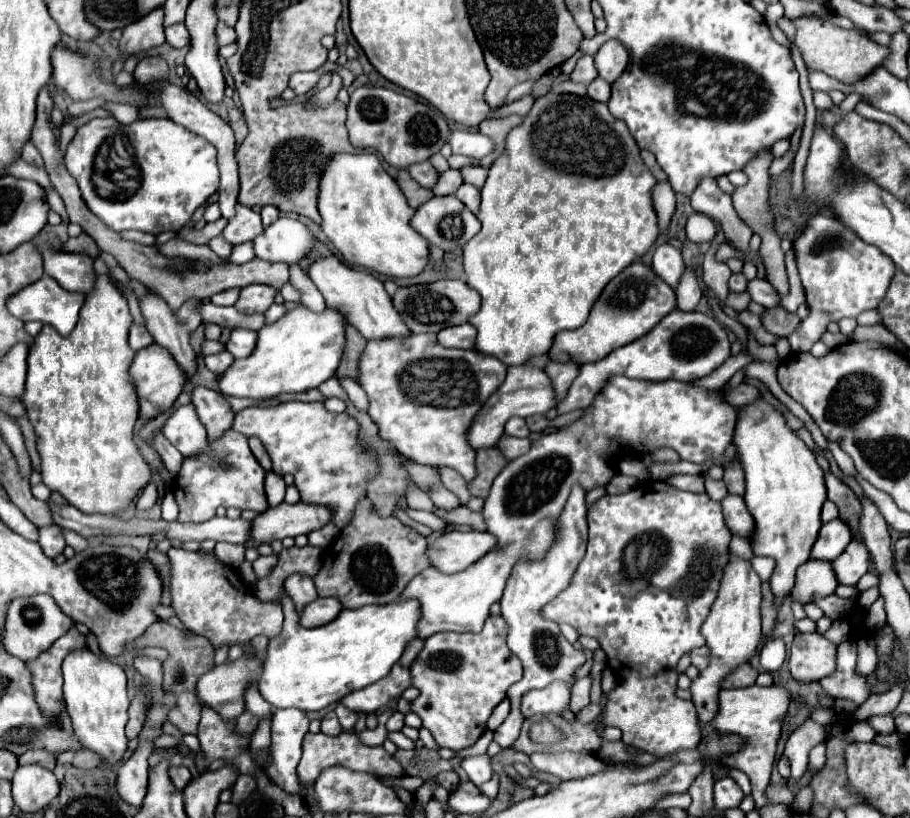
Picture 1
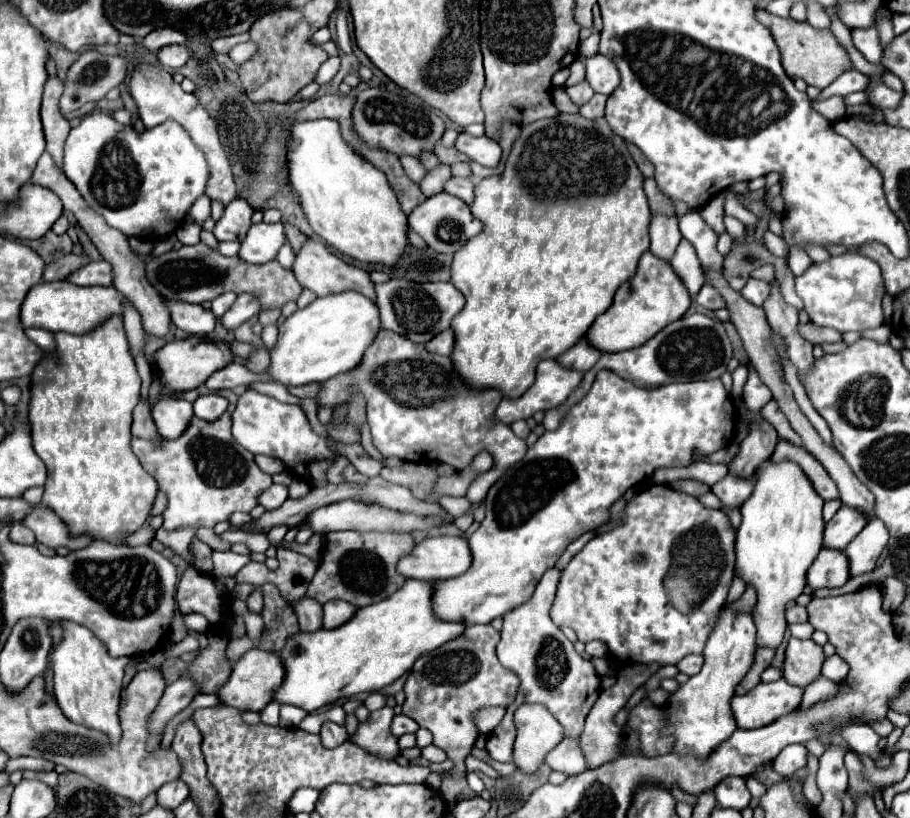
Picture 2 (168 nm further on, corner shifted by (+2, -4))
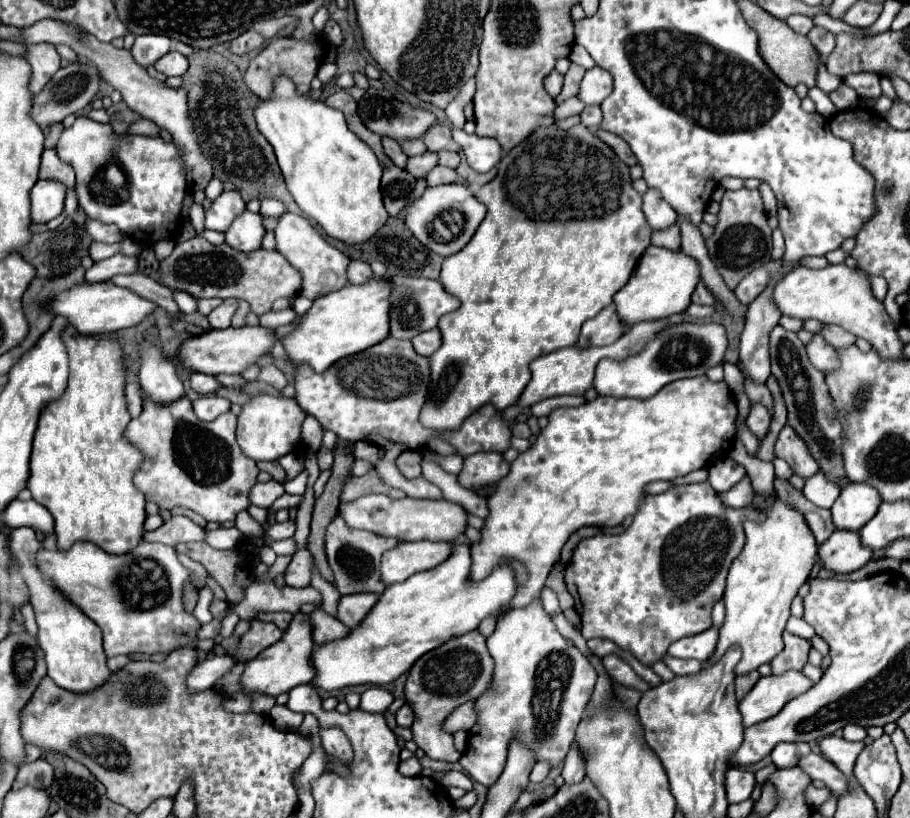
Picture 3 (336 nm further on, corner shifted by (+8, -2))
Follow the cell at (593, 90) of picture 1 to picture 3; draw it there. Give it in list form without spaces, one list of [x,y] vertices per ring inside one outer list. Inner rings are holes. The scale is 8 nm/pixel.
[[[587,106],[587,108],[581,112],[581,122],[583,122],[587,128],[591,128],[591,130],[599,130],[601,120],[603,120],[603,116],[601,116],[601,108],[599,108],[599,106]]]

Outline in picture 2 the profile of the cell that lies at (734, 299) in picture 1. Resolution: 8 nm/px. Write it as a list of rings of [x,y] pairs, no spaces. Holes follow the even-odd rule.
[[[705,284],[703,288],[701,288],[701,292],[697,294],[697,298],[695,298],[695,302],[697,304],[701,304],[705,310],[719,310],[719,308],[725,308],[725,300],[721,298],[721,294],[717,294],[717,290],[713,290],[713,286],[709,286],[709,284]]]

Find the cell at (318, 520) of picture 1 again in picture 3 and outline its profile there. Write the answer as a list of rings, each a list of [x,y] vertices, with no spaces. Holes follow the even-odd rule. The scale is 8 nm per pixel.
[[[369,494],[355,502],[341,504],[339,514],[345,518],[345,522],[351,528],[369,530],[379,536],[393,536],[401,542],[415,542],[415,540],[453,542],[467,528],[465,508],[455,502],[449,502],[445,498],[439,498],[439,500],[415,500],[415,498],[393,500],[383,494]]]

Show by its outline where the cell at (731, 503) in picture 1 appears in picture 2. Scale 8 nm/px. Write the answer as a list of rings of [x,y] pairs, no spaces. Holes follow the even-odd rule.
[[[727,474],[723,480],[719,480],[717,484],[711,486],[711,492],[729,510],[743,506],[745,500],[751,496],[751,490],[753,490],[753,478],[743,480],[743,478],[731,476],[731,474]]]

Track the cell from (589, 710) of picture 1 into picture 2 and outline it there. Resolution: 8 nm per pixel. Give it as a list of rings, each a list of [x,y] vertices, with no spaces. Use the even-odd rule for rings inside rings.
[[[565,738],[559,746],[551,750],[549,756],[545,756],[545,764],[555,770],[563,772],[567,776],[575,776],[587,770],[585,766],[585,754],[581,754],[581,744],[579,738]]]

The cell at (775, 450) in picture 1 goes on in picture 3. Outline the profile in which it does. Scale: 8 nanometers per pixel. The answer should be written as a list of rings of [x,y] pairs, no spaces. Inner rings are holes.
[[[759,494],[751,506],[763,508],[767,520],[761,524],[745,522],[747,544],[729,568],[723,596],[723,604],[727,608],[725,624],[719,630],[719,642],[713,656],[703,662],[703,668],[709,668],[731,646],[739,646],[743,660],[735,668],[737,676],[757,670],[761,664],[771,662],[783,650],[781,634],[791,616],[791,602],[797,596],[799,586],[809,578],[817,558],[817,542],[803,516],[799,516],[795,508],[789,508],[779,498],[767,500]]]

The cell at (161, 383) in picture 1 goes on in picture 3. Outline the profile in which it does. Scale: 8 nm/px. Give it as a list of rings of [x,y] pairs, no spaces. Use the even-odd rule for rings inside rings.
[[[243,326],[243,328],[225,328],[225,330],[209,330],[201,336],[191,336],[179,348],[179,358],[189,372],[203,374],[243,374],[249,366],[253,366],[261,356],[271,354],[277,338],[271,328],[263,326]]]

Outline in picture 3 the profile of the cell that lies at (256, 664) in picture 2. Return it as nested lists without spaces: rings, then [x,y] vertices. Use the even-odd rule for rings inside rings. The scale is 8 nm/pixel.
[[[295,614],[289,628],[283,632],[283,638],[275,644],[259,652],[245,668],[243,672],[243,688],[245,692],[261,692],[269,696],[279,696],[283,692],[289,692],[291,688],[299,684],[307,684],[315,678],[315,668],[311,668],[311,652],[315,644],[311,642],[311,620],[307,620],[307,614]]]

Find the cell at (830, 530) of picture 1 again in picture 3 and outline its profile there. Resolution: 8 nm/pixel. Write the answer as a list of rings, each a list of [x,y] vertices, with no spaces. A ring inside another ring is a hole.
[[[847,482],[841,488],[839,498],[835,500],[831,512],[833,512],[833,524],[839,530],[861,530],[877,512],[881,504],[879,492],[871,488],[871,484],[855,484]]]

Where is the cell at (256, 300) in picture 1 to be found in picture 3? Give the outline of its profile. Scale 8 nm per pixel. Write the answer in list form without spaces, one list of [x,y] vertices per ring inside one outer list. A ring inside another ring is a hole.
[[[235,298],[223,300],[223,304],[219,308],[215,308],[207,316],[211,328],[227,328],[227,326],[231,326],[231,316],[235,314],[235,310],[237,310],[237,300]]]

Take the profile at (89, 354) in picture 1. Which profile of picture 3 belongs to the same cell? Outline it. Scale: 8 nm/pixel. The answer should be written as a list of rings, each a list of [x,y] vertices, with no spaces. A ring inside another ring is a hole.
[[[65,336],[65,346],[69,352],[69,384],[61,400],[45,406],[39,418],[39,426],[33,438],[33,454],[29,464],[27,488],[33,500],[43,504],[55,518],[57,548],[67,550],[79,540],[89,540],[103,548],[107,554],[119,556],[131,552],[135,544],[141,542],[145,530],[145,498],[133,486],[133,474],[143,462],[143,452],[125,440],[125,428],[131,416],[125,406],[125,364],[121,346],[115,340],[97,340],[89,336]]]

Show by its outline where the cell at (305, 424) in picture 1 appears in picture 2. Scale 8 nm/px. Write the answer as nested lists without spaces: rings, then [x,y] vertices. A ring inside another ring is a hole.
[[[247,390],[245,394],[239,396],[237,408],[231,414],[231,422],[233,422],[233,428],[231,428],[233,438],[249,452],[279,458],[299,478],[323,480],[323,482],[311,482],[315,488],[329,484],[327,470],[333,466],[333,462],[341,454],[333,450],[323,436],[313,432],[305,412],[299,406],[281,404],[279,400],[265,396],[257,390]]]

